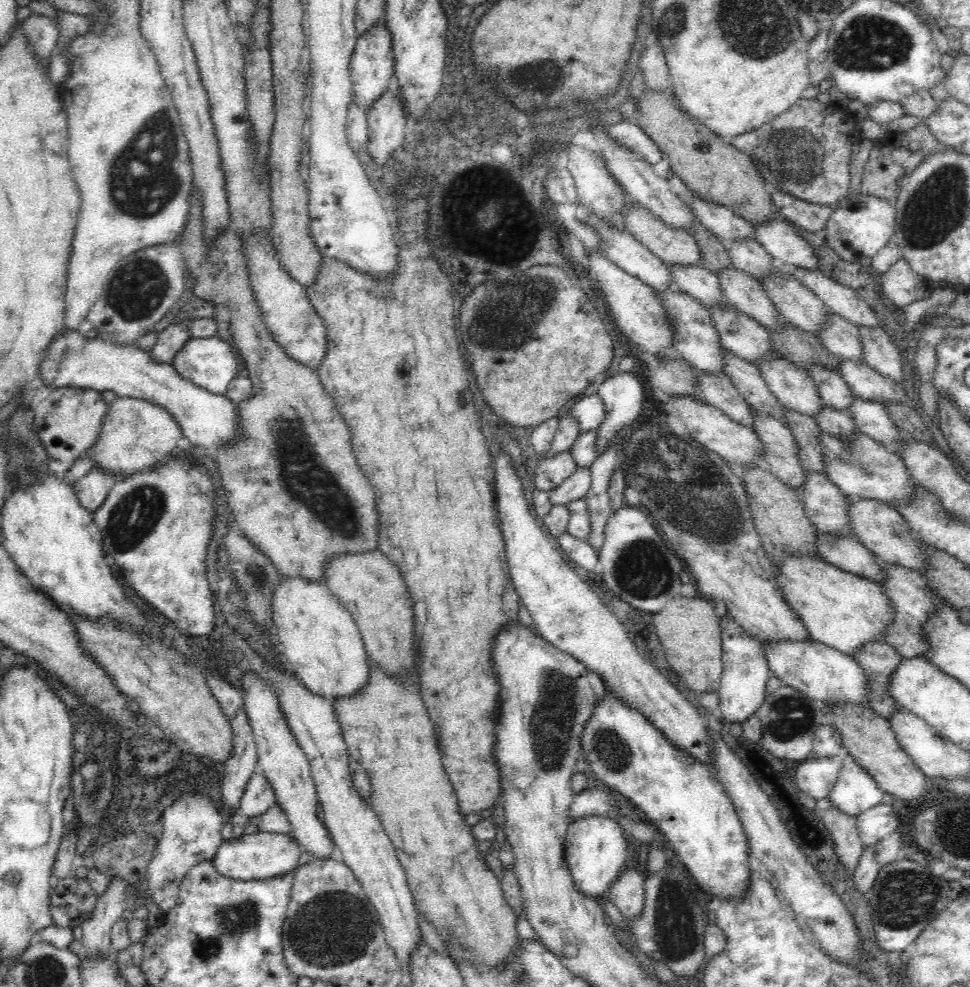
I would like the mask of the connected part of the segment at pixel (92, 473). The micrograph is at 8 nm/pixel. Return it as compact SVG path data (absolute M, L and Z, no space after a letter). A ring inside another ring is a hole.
M93 465L88 473L74 482L73 489L80 504L92 512L104 502L118 478L120 478L118 474L112 474L101 466Z

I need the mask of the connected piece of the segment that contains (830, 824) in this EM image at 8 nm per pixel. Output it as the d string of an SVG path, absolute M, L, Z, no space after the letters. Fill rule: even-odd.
M836 807L820 811L820 817L826 828L832 833L835 853L838 855L839 861L848 870L855 870L864 850L857 829L857 817L850 816Z

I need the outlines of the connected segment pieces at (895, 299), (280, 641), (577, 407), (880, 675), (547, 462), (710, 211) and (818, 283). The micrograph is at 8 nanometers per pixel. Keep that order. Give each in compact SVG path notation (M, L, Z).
M902 256L882 273L879 280L881 294L899 308L928 296L934 289L924 277L914 274L908 261Z
M280 574L279 586L277 590L272 594L272 601L270 603L270 613L272 613L272 621L276 625L276 632L274 640L277 642L278 653L280 653L280 660L282 664L287 665L287 670L292 672L296 678L298 678L304 686L310 692L322 696L322 694L330 694L330 696L352 696L356 694L358 690L362 690L368 682L368 672L369 672L369 657L364 648L364 643L362 642L362 635L358 631L358 627L350 615L350 611L346 610L346 607L338 601L338 598L334 594L330 593L330 590L322 583L308 581L308 579L302 579L302 577L288 577Z
M596 392L576 399L569 410L577 418L581 432L597 429L604 422L607 413L604 401Z
M872 641L861 647L855 660L867 676L869 704L876 714L889 720L896 710L902 709L889 693L890 677L902 662L902 656L884 641Z
M570 448L564 452L558 452L554 456L540 459L534 475L535 488L543 491L554 490L578 467Z
M690 192L692 212L708 230L712 231L724 244L740 239L755 239L753 225L728 207L706 201Z
M795 267L792 273L816 297L822 299L832 313L838 314L858 328L880 326L873 310L856 291L834 282L829 276L824 275L823 271L808 271Z

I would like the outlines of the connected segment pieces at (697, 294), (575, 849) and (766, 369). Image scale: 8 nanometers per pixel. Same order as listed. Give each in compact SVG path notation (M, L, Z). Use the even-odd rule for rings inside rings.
M701 265L691 267L669 267L671 290L684 293L698 301L701 305L712 309L723 302L723 292L718 275Z
M604 815L582 816L571 820L565 838L565 864L576 888L586 896L595 897L608 890L628 856L628 836L616 820Z
M783 357L762 361L758 367L775 397L786 408L815 420L815 416L825 405L806 369L796 367Z

